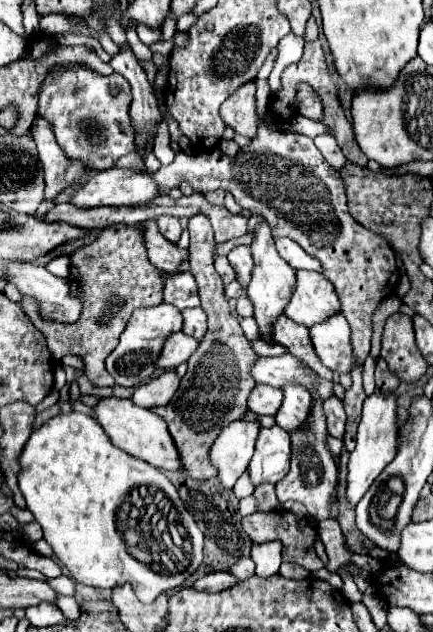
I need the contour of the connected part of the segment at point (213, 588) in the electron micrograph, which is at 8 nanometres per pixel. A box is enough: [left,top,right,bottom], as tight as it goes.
[192,571,238,593]

